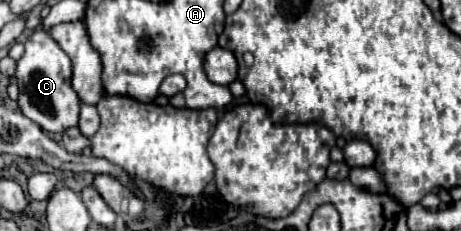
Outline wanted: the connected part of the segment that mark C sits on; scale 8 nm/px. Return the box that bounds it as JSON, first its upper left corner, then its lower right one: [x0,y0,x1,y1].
[17,27,79,133]

